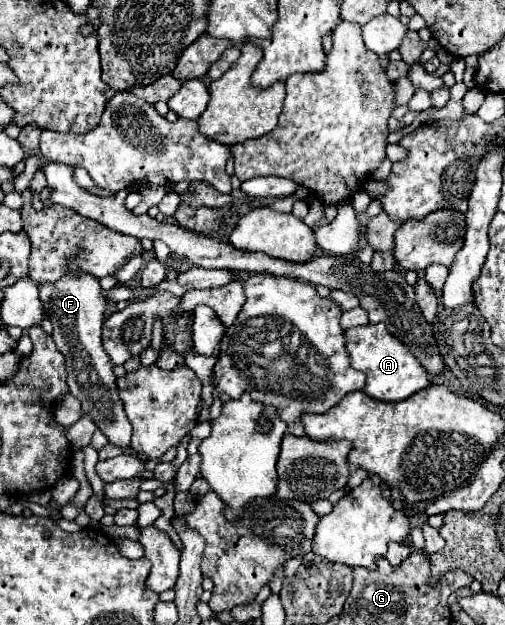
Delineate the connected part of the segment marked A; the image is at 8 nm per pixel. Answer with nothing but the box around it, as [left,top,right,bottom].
[345,323,429,401]

